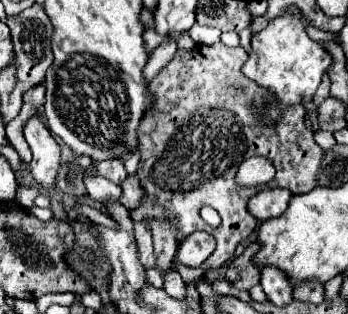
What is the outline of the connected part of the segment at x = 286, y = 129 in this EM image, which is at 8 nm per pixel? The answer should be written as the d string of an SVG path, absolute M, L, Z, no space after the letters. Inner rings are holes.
M223 42L213 46L197 44L193 50L177 52L165 70L149 84L149 92L155 96L157 104L141 118L137 128L141 152L137 176L143 198L141 204L129 212L131 220L143 224L147 224L149 218L173 220L177 228L177 248L181 240L195 230L207 230L217 240L215 254L199 268L173 262L185 282L195 282L207 270L223 266L233 256L237 244L257 226L257 220L247 212L247 200L255 192L235 190L235 170L245 158L271 158L277 176L269 186L287 188L293 194L307 194L315 188L317 164L321 162L323 150L315 144L313 132L305 128L305 108L293 106L283 112L281 108L279 112L269 112L271 116L277 116L277 126L261 126L251 114L253 98L241 98L241 88L245 94L257 88L257 84L241 72L245 60L247 52L241 46L229 48ZM203 204L209 204L219 212L221 224L217 228L203 224L199 216Z

